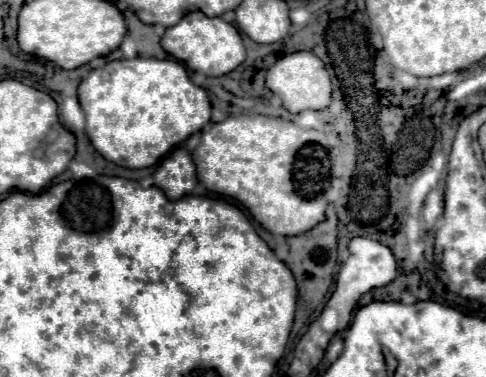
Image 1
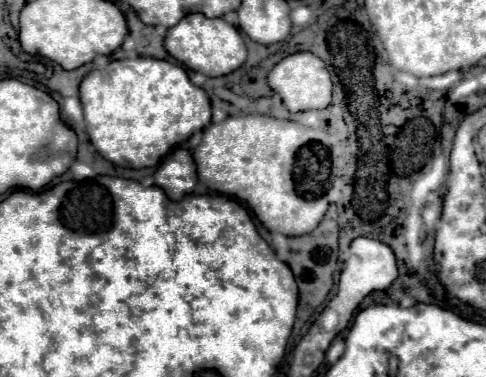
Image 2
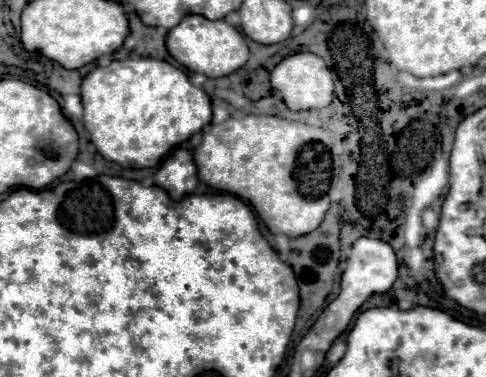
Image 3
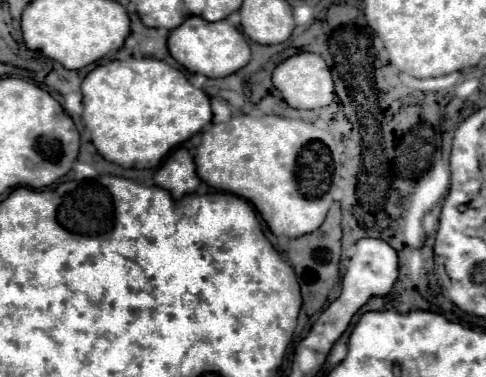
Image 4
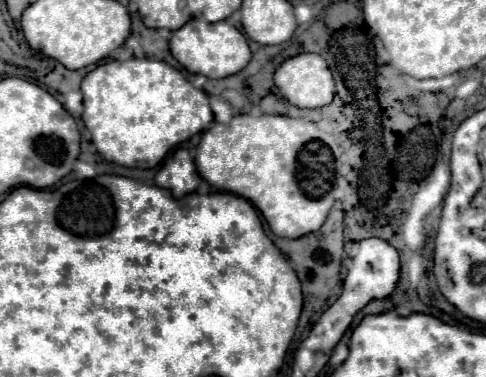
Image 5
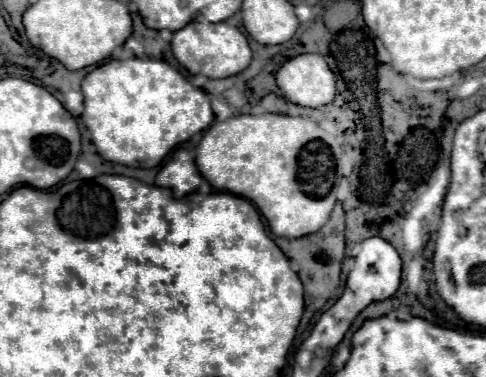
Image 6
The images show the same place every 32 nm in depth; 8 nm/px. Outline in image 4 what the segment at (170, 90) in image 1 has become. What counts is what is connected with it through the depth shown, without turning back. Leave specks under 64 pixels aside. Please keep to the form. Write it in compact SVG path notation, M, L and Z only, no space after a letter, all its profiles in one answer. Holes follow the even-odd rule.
M156 58L112 60L106 66L96 66L82 80L82 96L82 120L92 134L92 144L108 162L116 162L124 168L156 168L174 146L190 140L190 136L198 134L212 122L210 98L204 90L194 88L184 72Z

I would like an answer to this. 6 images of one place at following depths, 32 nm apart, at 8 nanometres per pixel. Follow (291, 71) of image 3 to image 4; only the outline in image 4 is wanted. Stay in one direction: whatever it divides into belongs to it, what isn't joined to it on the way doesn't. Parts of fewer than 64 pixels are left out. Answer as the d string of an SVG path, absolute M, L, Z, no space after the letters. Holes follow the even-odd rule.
M300 52L290 58L286 58L282 64L278 64L272 72L272 84L282 94L286 104L290 108L324 108L334 100L334 80L326 66L326 62L318 54Z

